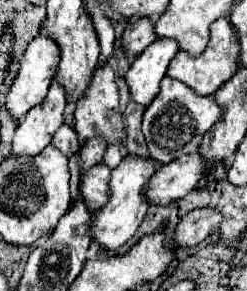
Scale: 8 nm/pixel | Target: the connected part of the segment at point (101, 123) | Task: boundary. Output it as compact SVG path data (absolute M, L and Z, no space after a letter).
M99 63L97 71L93 73L93 81L89 89L85 89L83 97L75 101L75 129L79 137L95 137L103 135L109 143L119 143L123 133L123 117L119 113L119 93L117 93L117 79L109 63Z

